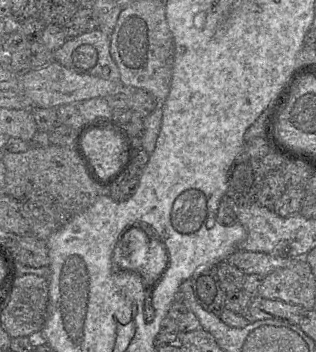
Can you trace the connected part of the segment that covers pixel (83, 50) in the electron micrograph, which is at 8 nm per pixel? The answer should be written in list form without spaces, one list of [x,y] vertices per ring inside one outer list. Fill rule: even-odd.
[[[94,29],[68,38],[53,52],[53,61],[78,74],[119,81],[119,68],[111,56],[110,46],[110,35]]]

